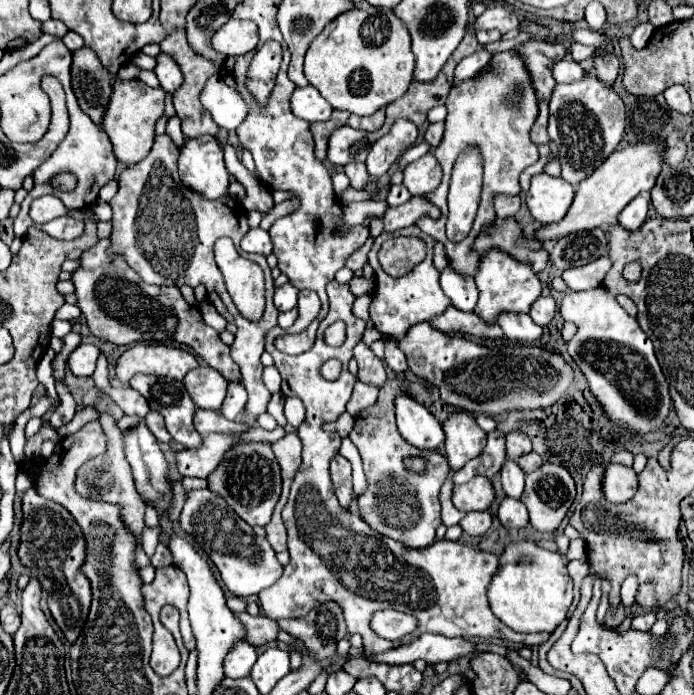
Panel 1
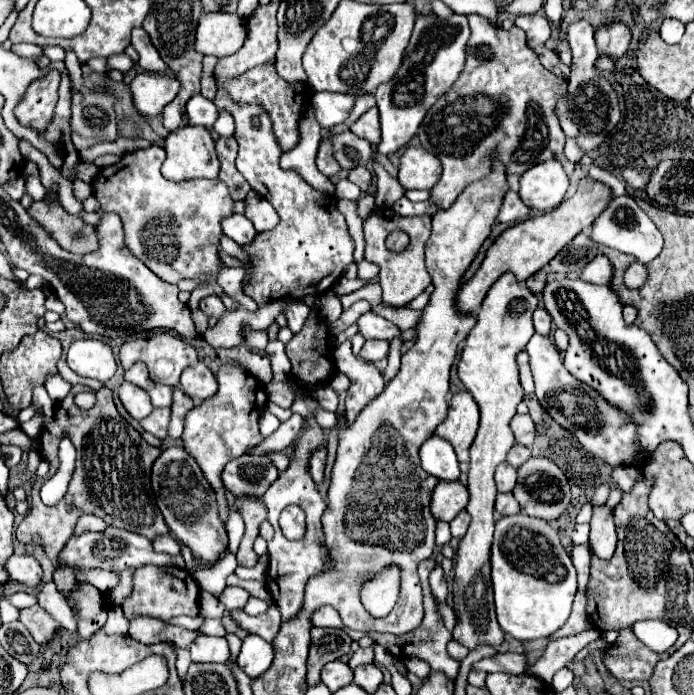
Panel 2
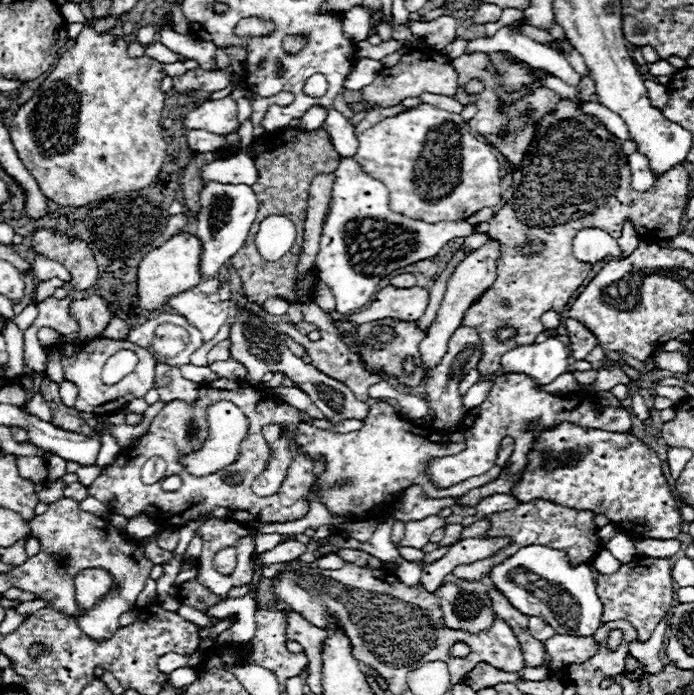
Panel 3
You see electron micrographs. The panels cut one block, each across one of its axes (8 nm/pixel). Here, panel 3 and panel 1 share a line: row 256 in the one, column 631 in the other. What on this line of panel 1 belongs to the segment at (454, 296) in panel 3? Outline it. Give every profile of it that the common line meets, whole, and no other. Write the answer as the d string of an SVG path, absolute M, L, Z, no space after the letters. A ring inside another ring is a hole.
M608 464L604 476L604 494L608 500L622 504L628 502L638 490L638 474L632 466Z

